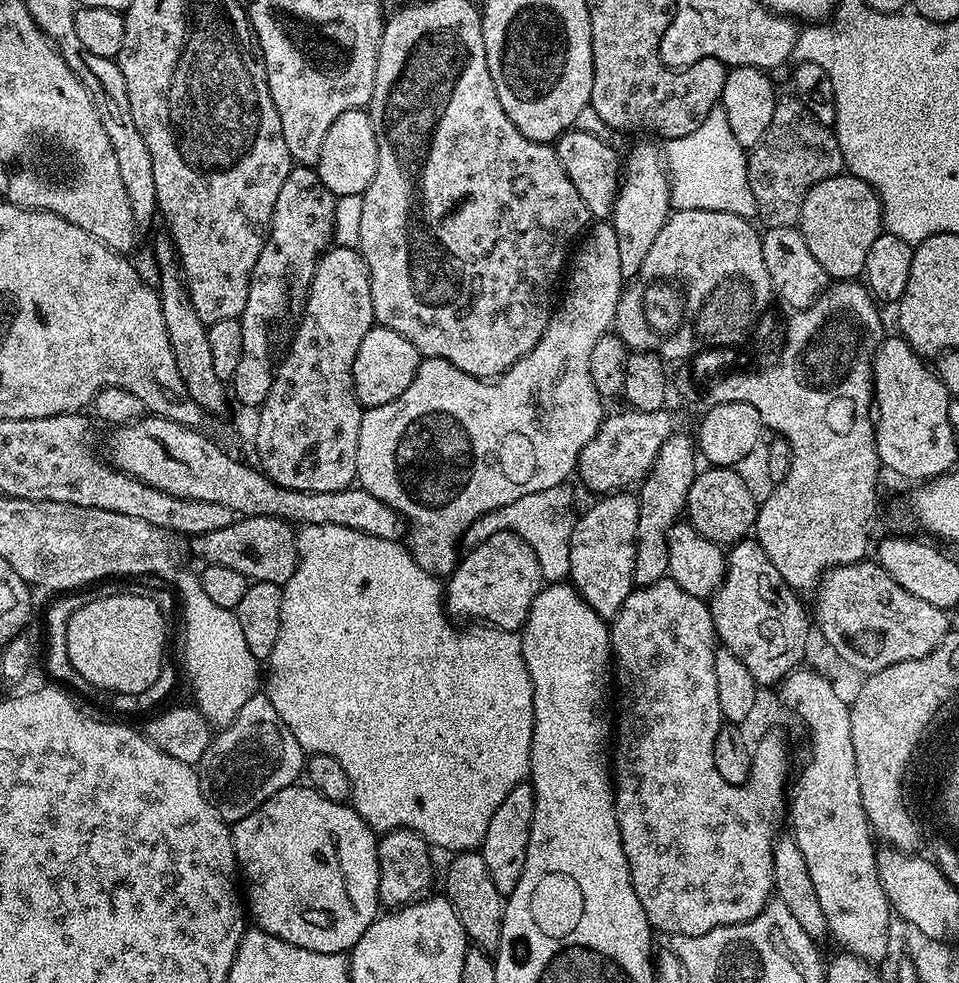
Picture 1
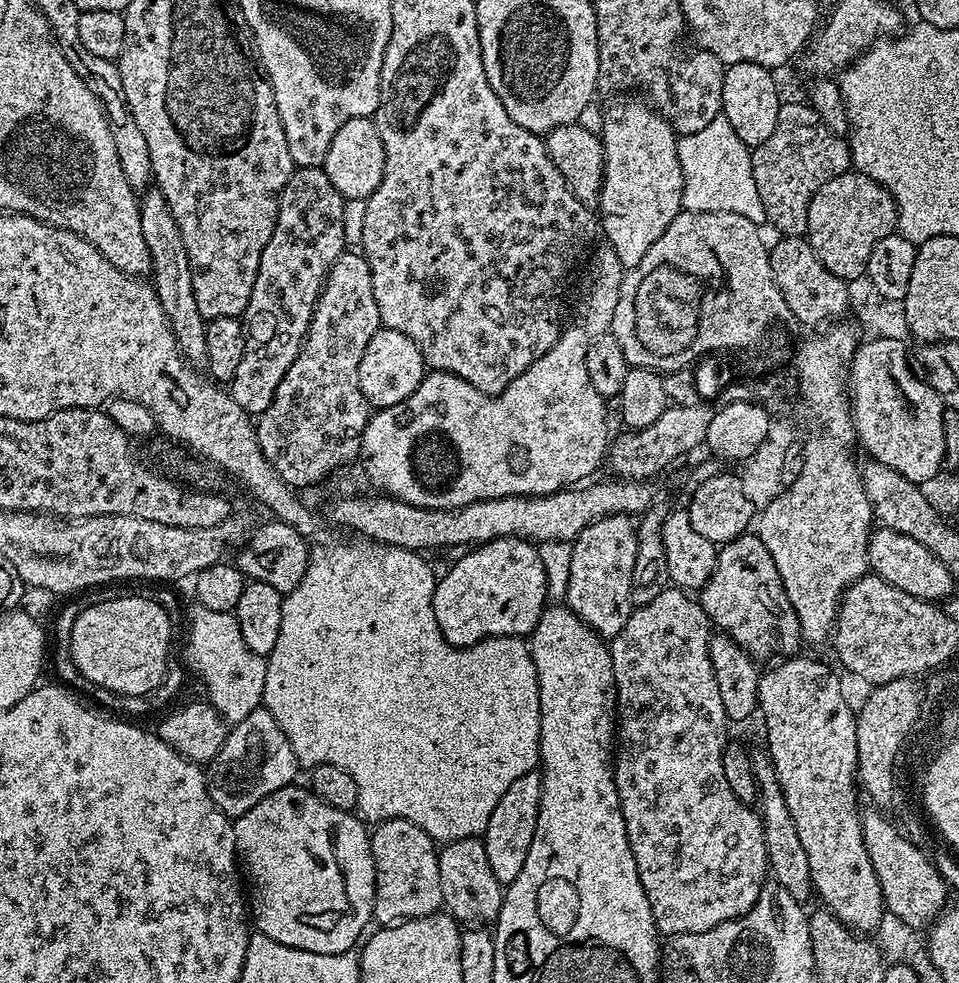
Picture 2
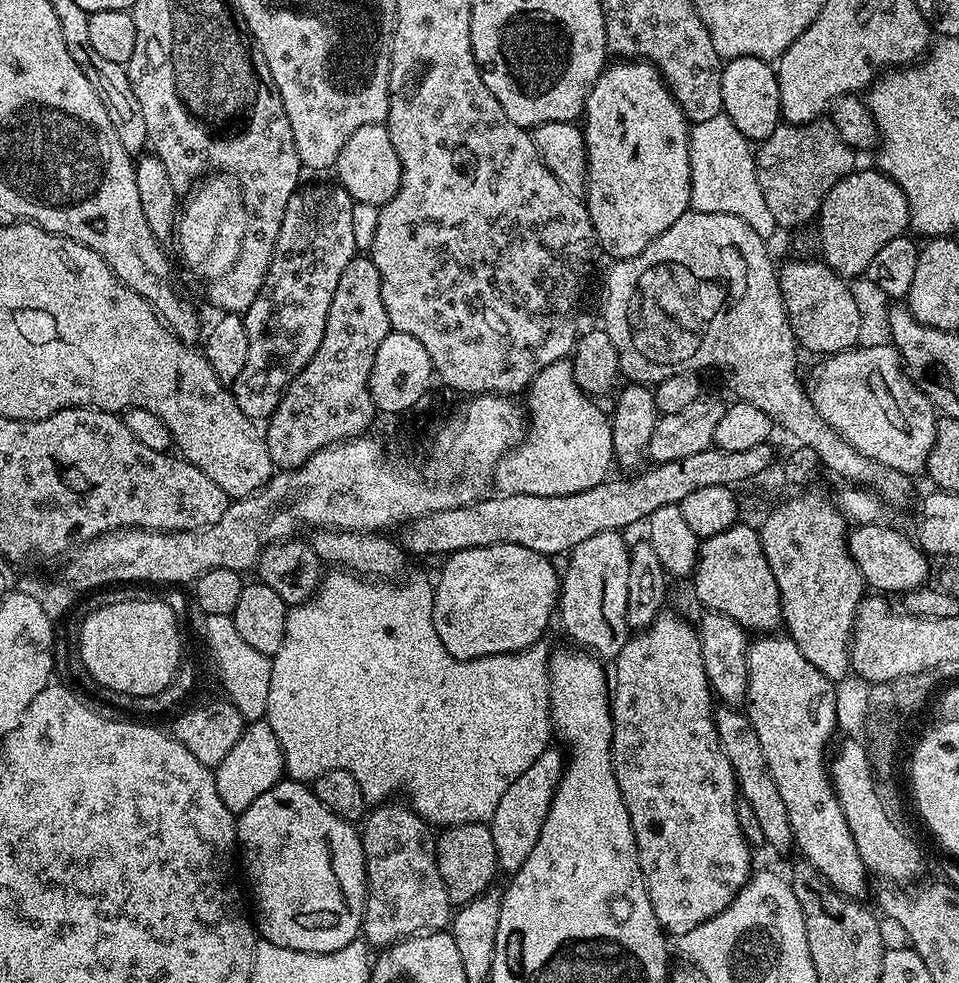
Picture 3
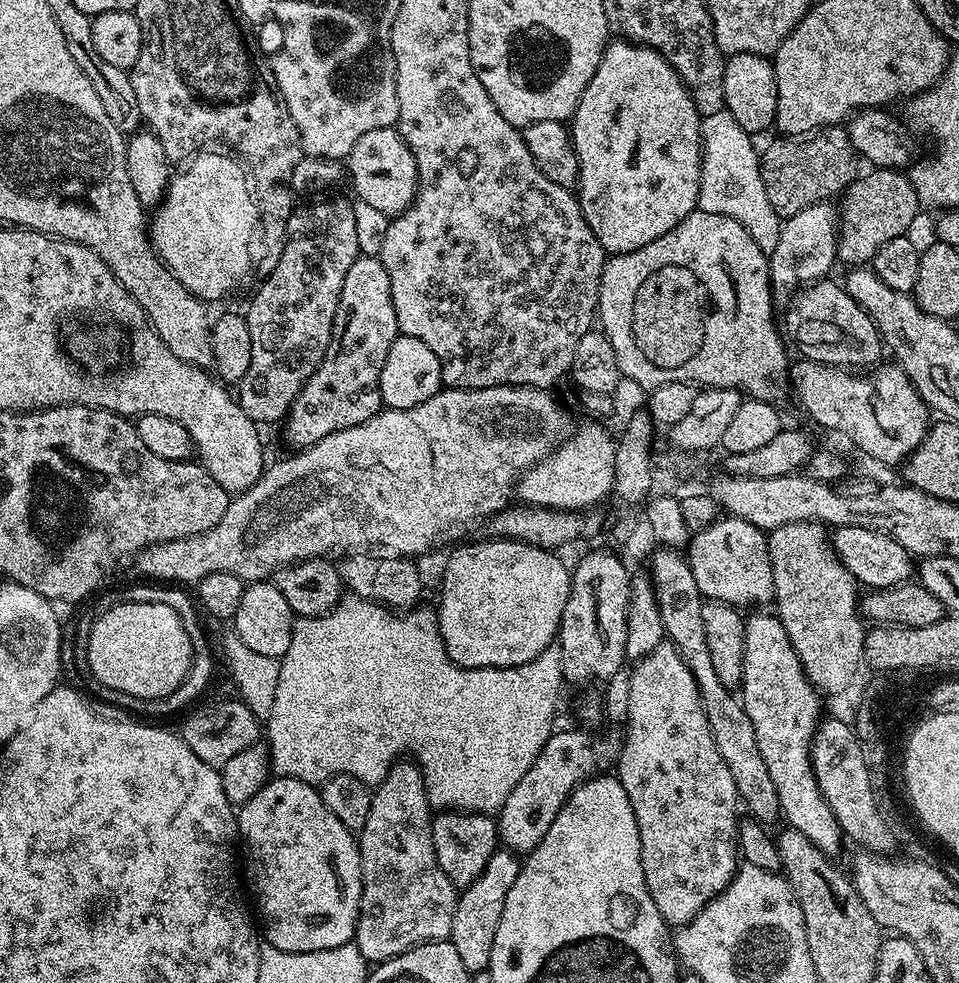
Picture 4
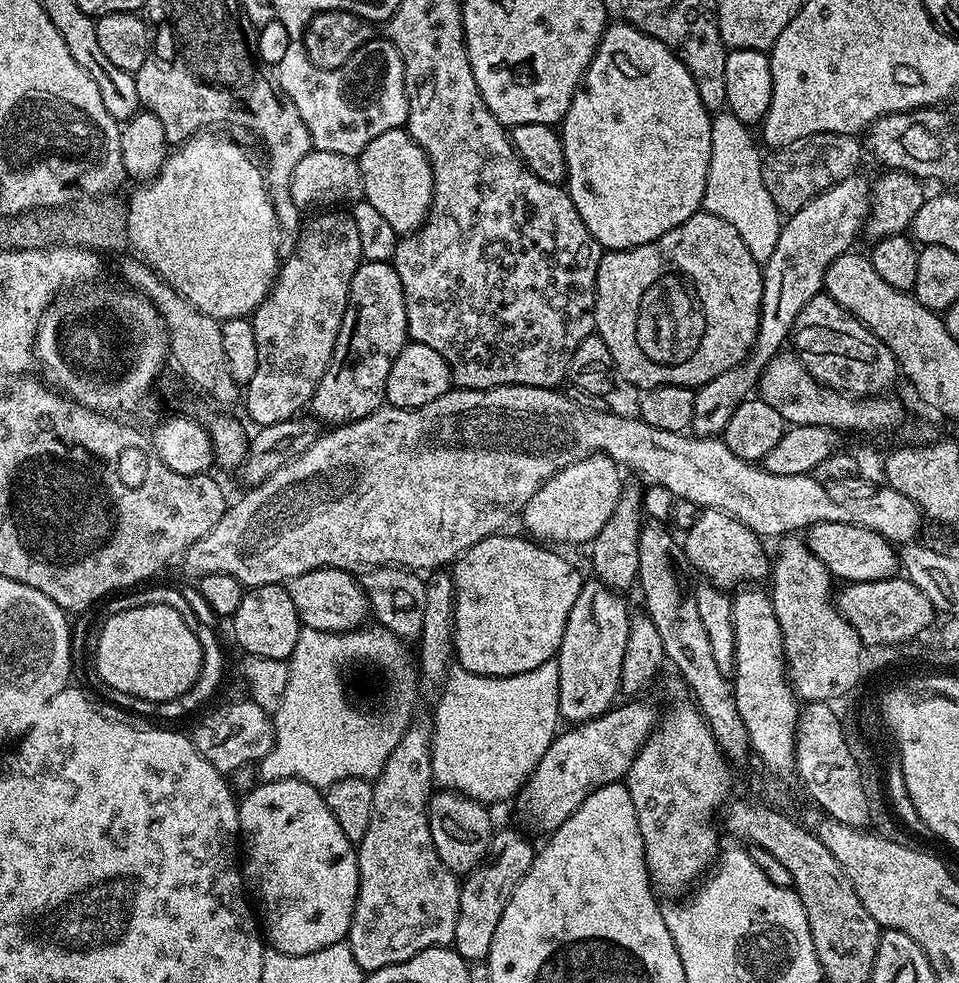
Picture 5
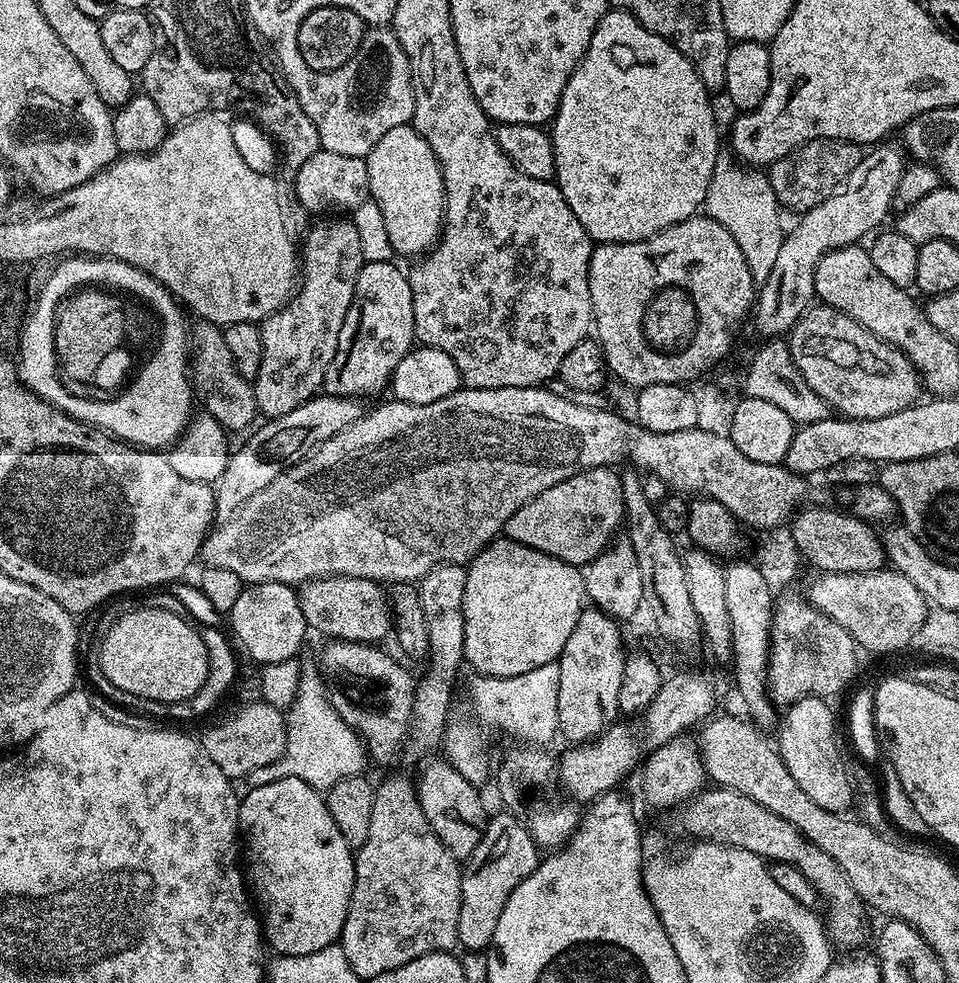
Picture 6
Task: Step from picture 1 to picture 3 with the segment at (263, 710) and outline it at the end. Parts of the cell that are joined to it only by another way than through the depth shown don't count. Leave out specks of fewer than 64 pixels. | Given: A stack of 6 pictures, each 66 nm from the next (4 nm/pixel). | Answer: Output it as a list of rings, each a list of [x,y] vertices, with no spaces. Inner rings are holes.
[[[267,719],[253,720],[245,727],[243,734],[234,742],[234,750],[222,758],[222,762],[214,769],[218,798],[226,802],[226,806],[234,814],[239,814],[258,798],[258,794],[266,794],[285,775],[284,755],[278,738],[274,738],[274,730],[270,730]]]

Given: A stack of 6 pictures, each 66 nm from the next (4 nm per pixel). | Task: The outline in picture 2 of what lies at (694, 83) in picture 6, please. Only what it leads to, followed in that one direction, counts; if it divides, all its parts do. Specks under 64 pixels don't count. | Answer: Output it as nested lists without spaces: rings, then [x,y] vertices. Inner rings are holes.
[[[626,94],[616,98],[612,105],[603,109],[604,127],[598,135],[604,146],[604,181],[600,191],[598,205],[598,228],[605,236],[607,243],[618,254],[618,262],[622,262],[625,270],[638,266],[646,255],[646,250],[674,222],[674,218],[682,210],[680,199],[684,189],[682,166],[678,158],[676,141],[678,133],[674,131],[668,119],[659,111],[656,112],[644,100],[639,100],[639,95]]]

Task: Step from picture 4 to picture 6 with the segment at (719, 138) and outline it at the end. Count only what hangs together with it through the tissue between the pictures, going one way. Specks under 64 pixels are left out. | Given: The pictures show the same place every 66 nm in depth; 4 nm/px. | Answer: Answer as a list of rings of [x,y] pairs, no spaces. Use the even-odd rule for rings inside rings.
[[[721,155],[714,166],[702,212],[714,222],[722,222],[722,226],[726,226],[730,234],[734,234],[734,242],[738,242],[742,254],[748,259],[750,274],[754,279],[763,282],[770,278],[770,270],[774,270],[778,250],[782,250],[786,228],[780,225],[782,209],[763,171],[745,166],[731,155]]]

